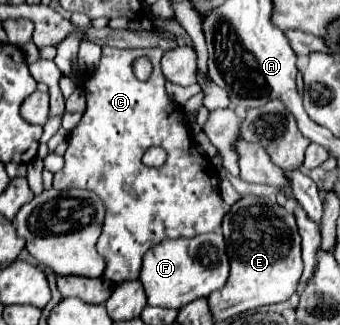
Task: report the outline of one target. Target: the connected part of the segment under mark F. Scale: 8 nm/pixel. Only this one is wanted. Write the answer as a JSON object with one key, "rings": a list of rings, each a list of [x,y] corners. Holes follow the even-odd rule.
{"rings":[[[210,234],[188,238],[188,240],[166,240],[154,250],[146,252],[140,282],[144,284],[148,304],[162,308],[182,308],[188,302],[208,296],[214,290],[220,290],[230,274],[230,262],[226,256],[226,244],[222,234]],[[200,242],[200,244],[198,244]]]}

